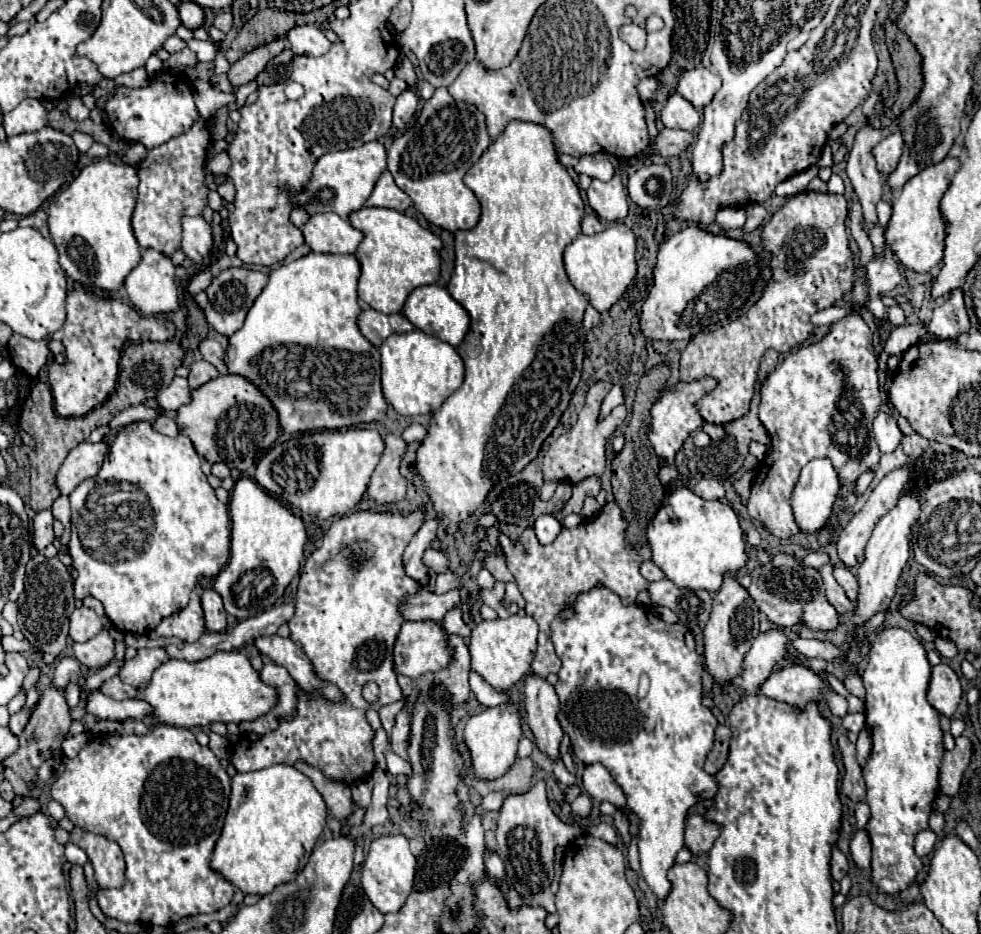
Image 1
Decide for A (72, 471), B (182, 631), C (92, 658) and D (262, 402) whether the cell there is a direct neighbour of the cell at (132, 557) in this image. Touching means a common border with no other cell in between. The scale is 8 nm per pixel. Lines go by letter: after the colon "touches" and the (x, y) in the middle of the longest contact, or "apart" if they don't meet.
A: touches (97, 472)
B: touches (172, 613)
C: touches (109, 620)
D: touches (191, 443)

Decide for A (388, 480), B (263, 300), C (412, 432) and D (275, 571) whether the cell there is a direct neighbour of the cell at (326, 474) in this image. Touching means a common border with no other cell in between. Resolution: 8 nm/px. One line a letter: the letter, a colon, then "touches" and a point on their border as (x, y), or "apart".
A: touches (376, 465)
B: touches (323, 429)
C: apart
D: touches (266, 490)

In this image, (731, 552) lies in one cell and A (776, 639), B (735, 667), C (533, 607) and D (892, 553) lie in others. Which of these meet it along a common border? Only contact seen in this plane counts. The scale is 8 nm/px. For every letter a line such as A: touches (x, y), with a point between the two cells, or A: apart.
A: apart
B: touches (722, 581)
C: touches (650, 549)
D: apart

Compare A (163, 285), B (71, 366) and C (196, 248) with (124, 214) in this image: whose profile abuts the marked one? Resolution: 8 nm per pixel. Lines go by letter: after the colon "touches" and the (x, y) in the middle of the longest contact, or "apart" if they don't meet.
A: touches (133, 268)
B: touches (81, 286)
C: apart

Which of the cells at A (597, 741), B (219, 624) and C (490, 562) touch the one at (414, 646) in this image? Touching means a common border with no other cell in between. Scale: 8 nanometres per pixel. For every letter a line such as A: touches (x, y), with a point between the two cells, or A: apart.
A: apart
B: apart
C: apart

